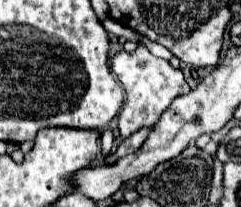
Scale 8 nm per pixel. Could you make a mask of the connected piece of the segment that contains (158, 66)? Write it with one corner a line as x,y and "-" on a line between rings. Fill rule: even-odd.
138,46
136,52
132,52
132,54
128,54
124,50
118,52
110,60
110,70
120,80
120,84
124,86
124,92
126,92
124,106
118,114
118,128
120,128
122,138
128,138
142,126
156,124
156,120
160,120
162,112
172,104
174,98
190,92
190,86
184,80
182,72
174,70
168,60
162,60
162,58
156,58
154,54
150,54
150,50
146,46

